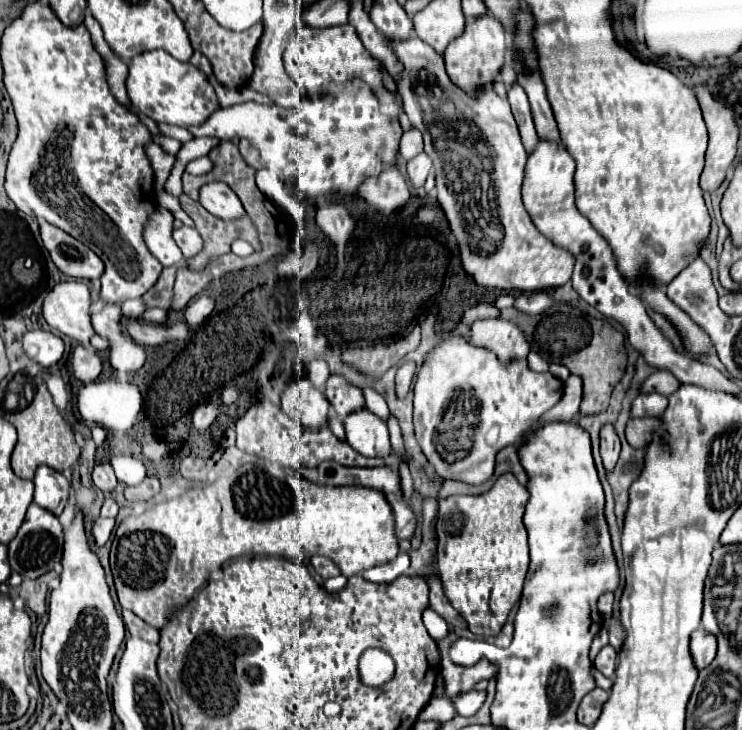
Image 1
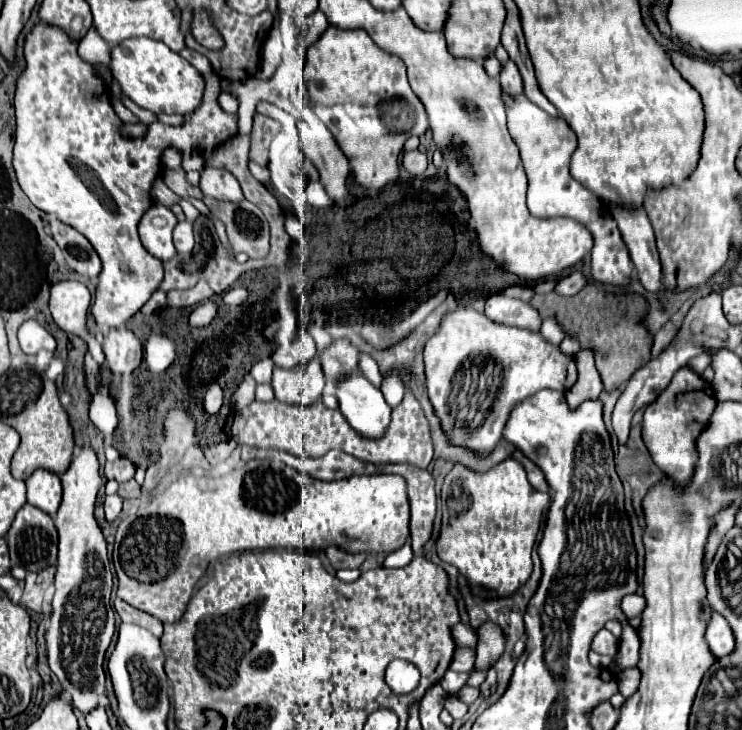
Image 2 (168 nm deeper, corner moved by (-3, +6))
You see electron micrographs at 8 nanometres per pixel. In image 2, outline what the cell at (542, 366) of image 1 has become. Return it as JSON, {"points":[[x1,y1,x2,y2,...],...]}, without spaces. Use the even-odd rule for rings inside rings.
{"points":[[546,319,540,327,540,335,550,343,550,345,558,345,564,339,562,329,558,329,558,325,554,325,554,319]]}

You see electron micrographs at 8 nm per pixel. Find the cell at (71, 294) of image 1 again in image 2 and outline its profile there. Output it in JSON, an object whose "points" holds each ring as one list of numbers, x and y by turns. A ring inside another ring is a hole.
{"points":[[60,281,50,289,50,311,60,329,74,333,84,341,90,341,88,331,88,309,90,291,80,281]]}

